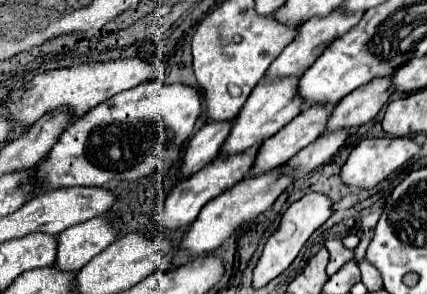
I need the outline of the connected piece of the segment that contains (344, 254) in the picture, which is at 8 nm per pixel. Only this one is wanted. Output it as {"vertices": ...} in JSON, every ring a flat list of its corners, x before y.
{"vertices":[[326,240,326,250,330,252,330,264,328,264,328,276,332,276,334,272,338,272,352,256,354,252,350,252,348,248,342,246,340,240]]}

